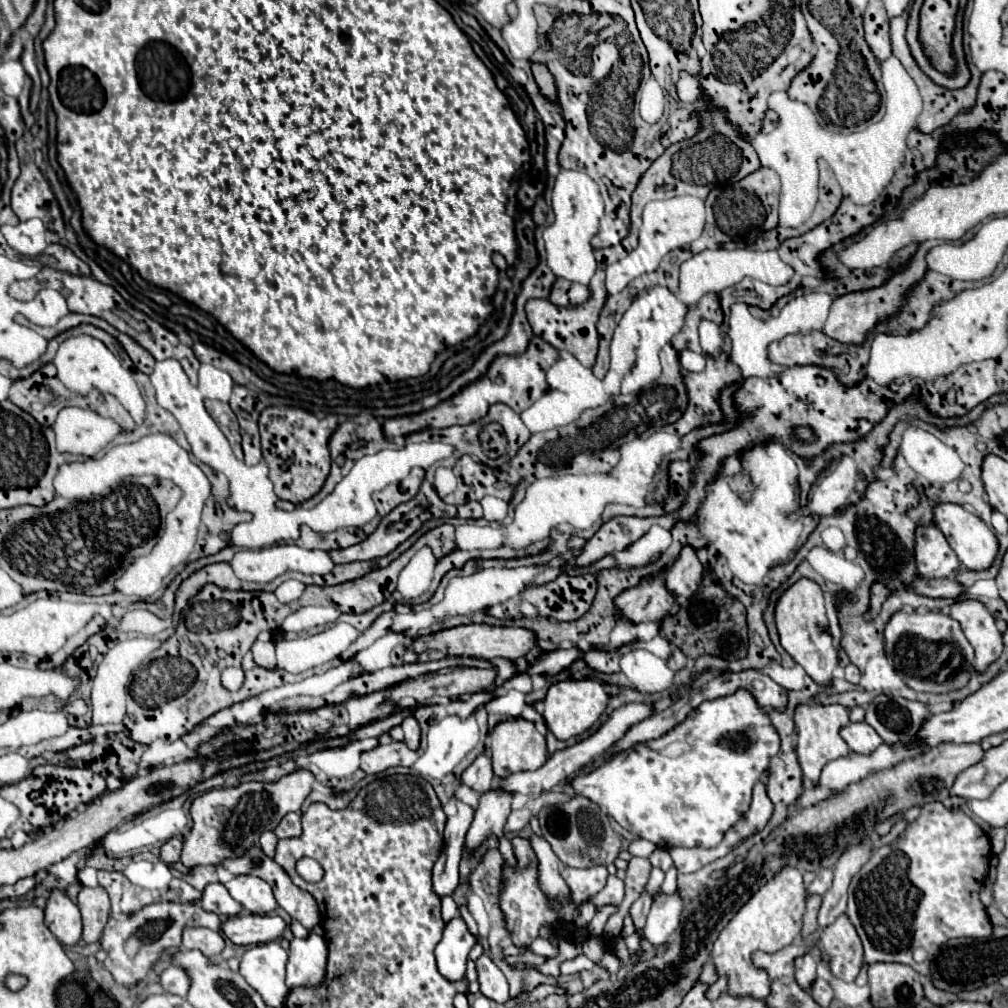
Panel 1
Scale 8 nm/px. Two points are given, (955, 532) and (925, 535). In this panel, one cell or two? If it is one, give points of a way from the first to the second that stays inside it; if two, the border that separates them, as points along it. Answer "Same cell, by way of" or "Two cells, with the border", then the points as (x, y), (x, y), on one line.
Two cells, with the border (933, 523), (938, 526), (946, 540), (948, 540), (950, 548), (954, 550), (958, 560), (961, 562), (961, 567)

